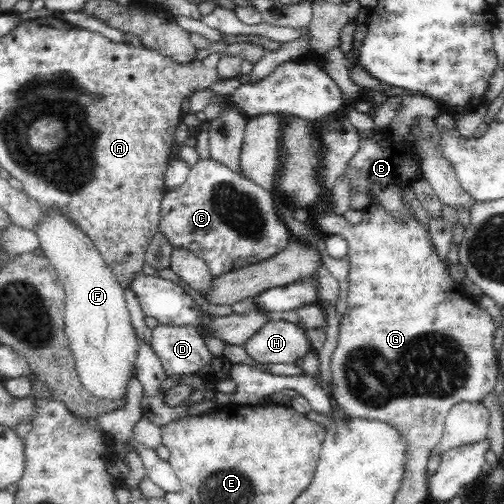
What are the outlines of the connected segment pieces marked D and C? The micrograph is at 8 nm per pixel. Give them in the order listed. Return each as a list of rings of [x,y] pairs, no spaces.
[[[157,325],[152,329],[151,346],[162,362],[167,376],[182,376],[198,372],[212,362],[212,354],[204,346],[198,325]]]
[[[211,157],[196,162],[184,184],[164,193],[160,213],[159,228],[170,244],[191,250],[207,264],[210,274],[216,277],[268,260],[284,250],[290,242],[289,229],[280,218],[273,194]]]

